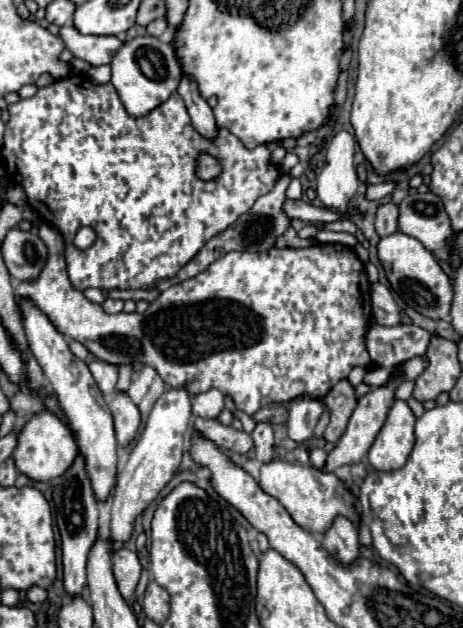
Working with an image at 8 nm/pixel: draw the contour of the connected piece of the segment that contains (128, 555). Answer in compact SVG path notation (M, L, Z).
M119 547L113 553L113 573L115 573L115 581L121 595L125 599L131 599L141 577L141 563L137 559L137 553L125 547Z

